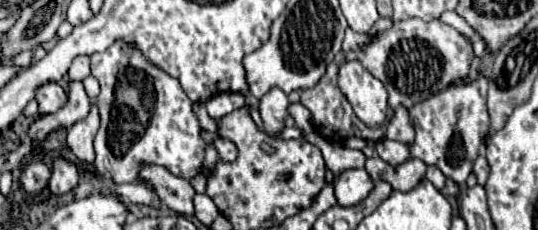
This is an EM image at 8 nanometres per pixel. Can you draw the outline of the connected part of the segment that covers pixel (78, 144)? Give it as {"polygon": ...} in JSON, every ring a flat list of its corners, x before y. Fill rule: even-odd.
{"polygon":[[92,105,90,113,86,119,74,123,70,129,68,129,68,147,70,151,84,163,92,163,94,161,94,147,92,147,92,141,94,141,94,135,98,131,98,107]]}

